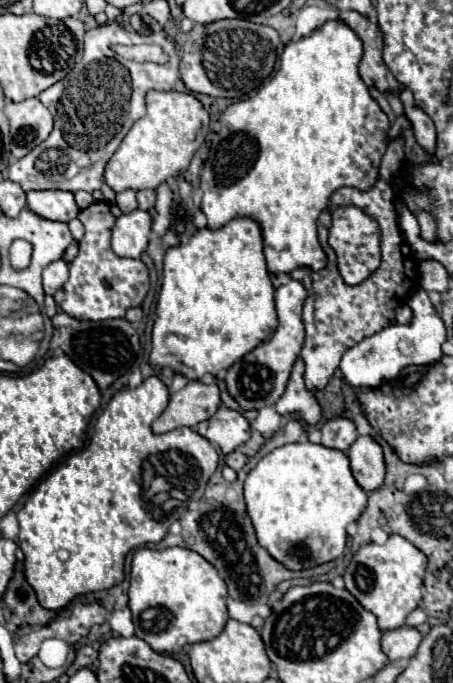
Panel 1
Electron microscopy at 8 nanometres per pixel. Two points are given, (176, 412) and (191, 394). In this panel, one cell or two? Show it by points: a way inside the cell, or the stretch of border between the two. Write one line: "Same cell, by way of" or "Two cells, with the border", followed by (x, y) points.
Same cell, by way of (189, 407)

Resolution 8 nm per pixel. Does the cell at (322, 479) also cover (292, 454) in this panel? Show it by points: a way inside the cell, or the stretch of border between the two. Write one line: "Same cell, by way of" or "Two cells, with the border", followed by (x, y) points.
Same cell, by way of (327, 476), (310, 450)

